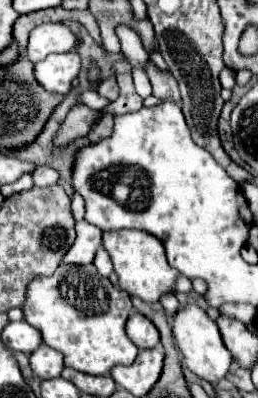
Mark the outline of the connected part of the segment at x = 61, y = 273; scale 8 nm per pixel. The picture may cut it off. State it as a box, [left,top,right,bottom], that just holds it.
[23,264,139,376]

